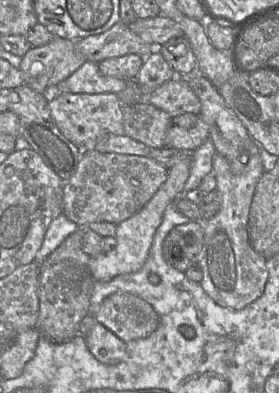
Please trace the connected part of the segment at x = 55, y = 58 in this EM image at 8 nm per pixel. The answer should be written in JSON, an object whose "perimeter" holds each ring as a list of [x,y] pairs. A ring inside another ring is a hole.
{"perimeter":[[[54,37],[46,45],[30,48],[22,56],[20,71],[24,85],[36,92],[49,94],[85,61],[77,51],[76,41]]]}

